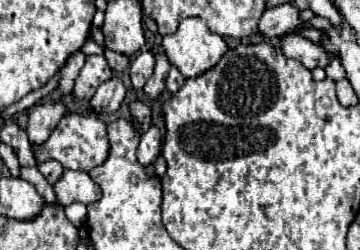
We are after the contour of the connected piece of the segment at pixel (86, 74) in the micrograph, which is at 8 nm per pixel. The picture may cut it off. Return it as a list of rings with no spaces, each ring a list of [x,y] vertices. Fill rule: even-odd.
[[[91,54],[85,60],[85,66],[77,78],[83,78],[83,86],[97,86],[95,82],[103,82],[111,78],[111,68],[103,54]]]

